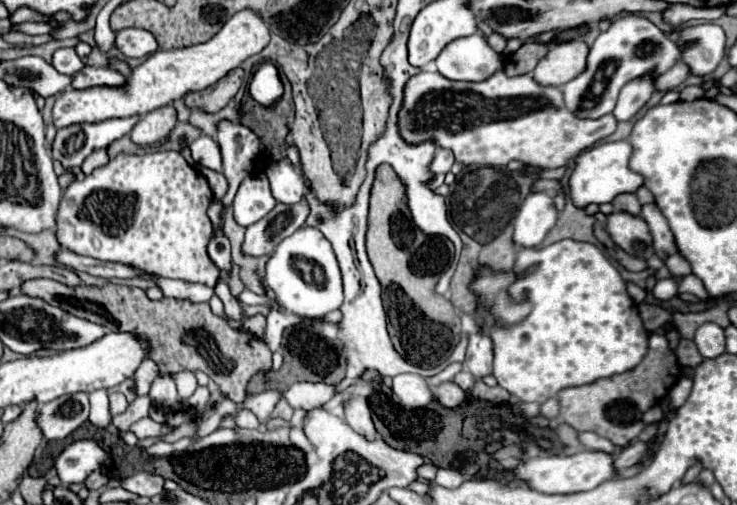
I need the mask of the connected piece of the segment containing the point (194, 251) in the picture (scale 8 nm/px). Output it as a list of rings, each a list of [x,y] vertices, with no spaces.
[[[177,151],[117,155],[107,165],[87,175],[83,181],[73,181],[69,187],[63,189],[55,219],[55,235],[63,249],[79,255],[131,265],[161,277],[215,287],[215,283],[219,281],[219,269],[207,255],[207,243],[213,235],[213,227],[207,217],[207,207],[211,205],[211,199],[213,193],[207,179],[199,171],[195,171]]]

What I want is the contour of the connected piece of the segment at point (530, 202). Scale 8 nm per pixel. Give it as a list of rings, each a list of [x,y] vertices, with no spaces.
[[[531,193],[523,201],[515,217],[513,243],[519,247],[539,247],[547,235],[547,231],[557,221],[557,209],[553,205],[553,197],[547,193]]]

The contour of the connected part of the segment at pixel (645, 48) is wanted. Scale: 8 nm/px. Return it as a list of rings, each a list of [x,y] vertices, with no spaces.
[[[625,13],[623,17],[613,19],[607,31],[599,33],[599,37],[589,49],[583,73],[579,73],[575,79],[561,87],[565,105],[577,117],[603,117],[613,111],[617,95],[627,81],[639,79],[643,75],[665,73],[669,67],[681,61],[681,53],[683,49],[679,47],[679,43],[673,41],[657,25],[653,25],[647,17],[637,13]]]

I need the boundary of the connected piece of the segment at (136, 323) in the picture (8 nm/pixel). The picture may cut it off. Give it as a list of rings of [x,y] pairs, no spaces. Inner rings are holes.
[[[53,279],[23,281],[21,283],[21,293],[29,295],[29,297],[43,299],[49,305],[57,305],[57,307],[65,309],[67,313],[71,313],[75,317],[83,317],[91,323],[103,325],[109,331],[137,333],[151,343],[149,357],[159,365],[161,373],[171,375],[171,373],[179,373],[179,371],[201,369],[213,381],[217,381],[223,395],[227,395],[233,401],[243,401],[245,399],[245,387],[247,387],[247,381],[253,375],[253,335],[249,331],[233,329],[225,317],[219,317],[211,311],[209,303],[193,303],[193,301],[187,301],[187,299],[167,299],[167,297],[163,297],[159,301],[151,301],[145,295],[143,289],[135,289],[135,287],[119,287],[119,285],[105,285],[103,289],[101,287],[87,287],[87,285],[67,287],[67,285],[63,285],[59,281],[53,281]]]

